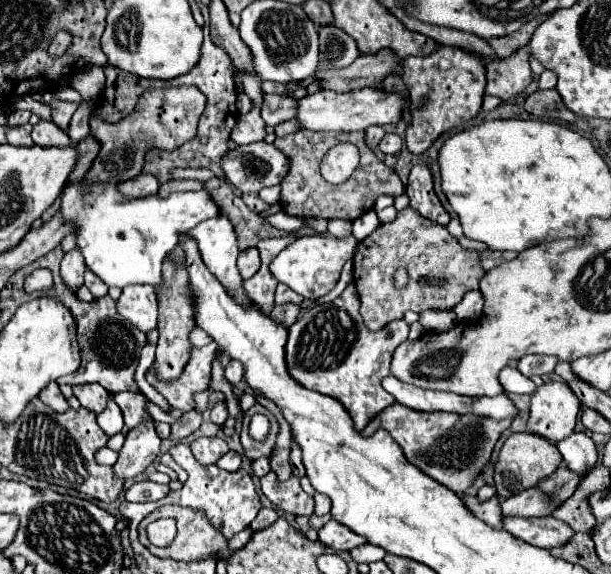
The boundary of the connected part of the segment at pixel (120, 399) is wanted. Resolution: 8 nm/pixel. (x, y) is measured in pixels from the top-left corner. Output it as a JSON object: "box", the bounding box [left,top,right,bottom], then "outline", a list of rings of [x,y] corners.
{"box":[113,391,153,429],"outline":[[[131,391],[115,393],[113,401],[121,407],[123,417],[125,417],[125,425],[129,429],[133,429],[141,423],[151,423],[153,421],[153,417],[147,411],[147,397],[143,393],[131,393]]]}

